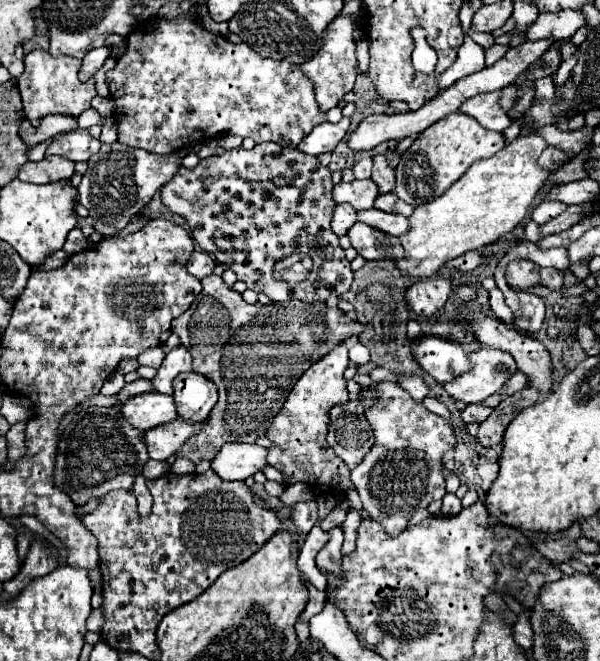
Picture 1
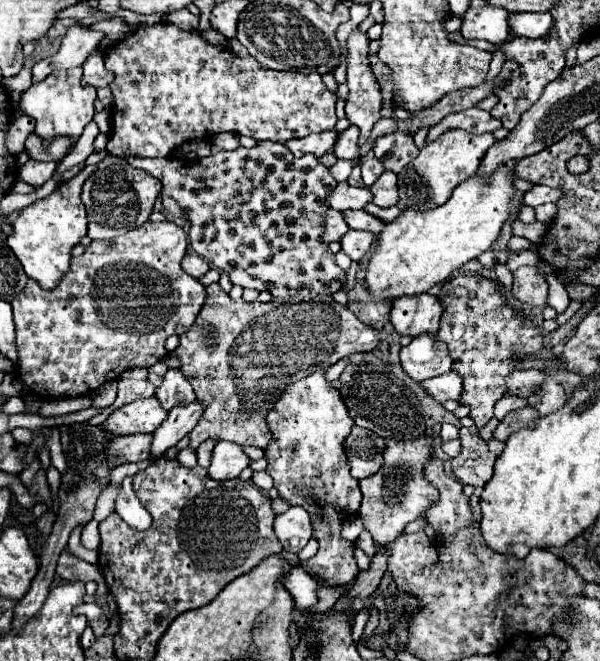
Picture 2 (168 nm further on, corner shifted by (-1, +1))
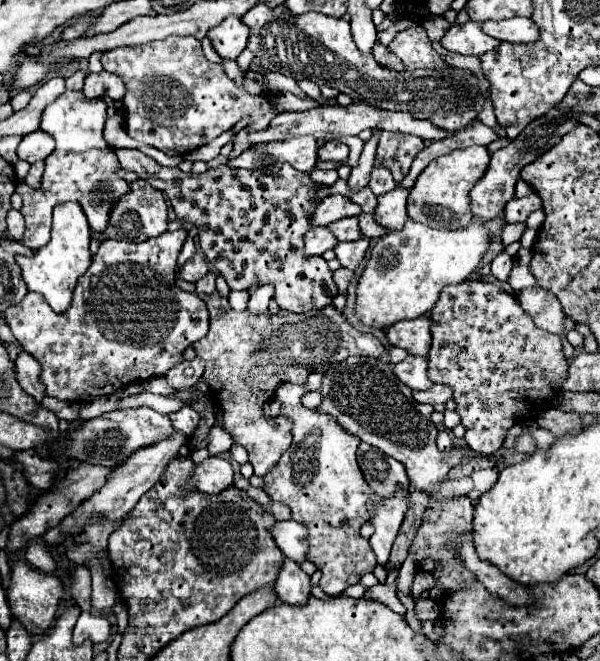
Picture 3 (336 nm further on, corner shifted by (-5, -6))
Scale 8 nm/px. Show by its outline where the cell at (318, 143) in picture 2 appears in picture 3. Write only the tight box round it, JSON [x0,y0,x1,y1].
[228,136,318,172]

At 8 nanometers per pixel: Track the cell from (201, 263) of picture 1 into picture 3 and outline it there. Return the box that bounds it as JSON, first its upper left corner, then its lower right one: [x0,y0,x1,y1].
[180,252,208,282]

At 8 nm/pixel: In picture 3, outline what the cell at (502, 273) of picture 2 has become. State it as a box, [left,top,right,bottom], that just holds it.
[492,252,512,282]

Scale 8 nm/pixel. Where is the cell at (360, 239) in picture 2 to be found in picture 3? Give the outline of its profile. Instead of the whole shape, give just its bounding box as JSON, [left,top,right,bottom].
[334,238,368,270]

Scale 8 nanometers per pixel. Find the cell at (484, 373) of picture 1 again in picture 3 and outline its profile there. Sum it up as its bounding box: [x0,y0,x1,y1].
[414,384,452,404]

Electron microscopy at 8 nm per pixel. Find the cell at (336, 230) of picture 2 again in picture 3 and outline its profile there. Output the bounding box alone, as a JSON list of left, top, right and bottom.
[306,226,338,256]

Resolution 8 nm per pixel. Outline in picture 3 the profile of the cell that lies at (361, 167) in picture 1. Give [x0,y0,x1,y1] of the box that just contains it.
[368,166,396,196]

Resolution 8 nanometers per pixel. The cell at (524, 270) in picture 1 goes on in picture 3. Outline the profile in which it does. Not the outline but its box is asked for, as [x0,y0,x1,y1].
[518,286,564,334]

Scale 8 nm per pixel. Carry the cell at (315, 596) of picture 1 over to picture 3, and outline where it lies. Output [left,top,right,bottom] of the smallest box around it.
[276,558,310,606]

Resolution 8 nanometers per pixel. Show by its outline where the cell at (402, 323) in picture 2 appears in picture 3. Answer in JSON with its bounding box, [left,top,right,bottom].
[386,314,432,356]

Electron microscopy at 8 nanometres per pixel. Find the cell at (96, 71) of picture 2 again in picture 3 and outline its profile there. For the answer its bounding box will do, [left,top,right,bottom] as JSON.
[84,72,126,100]

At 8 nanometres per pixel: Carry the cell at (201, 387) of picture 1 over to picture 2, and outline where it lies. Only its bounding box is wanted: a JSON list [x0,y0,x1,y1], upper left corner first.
[150,401,204,459]

